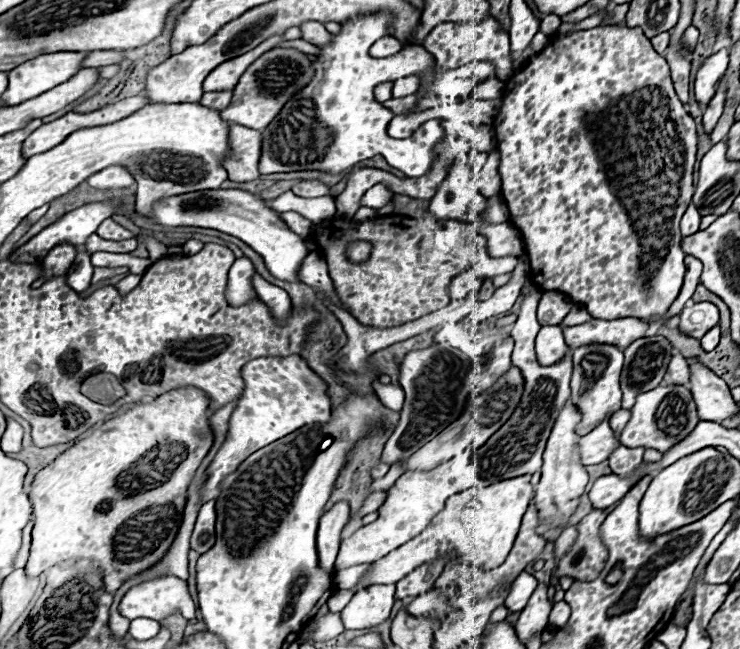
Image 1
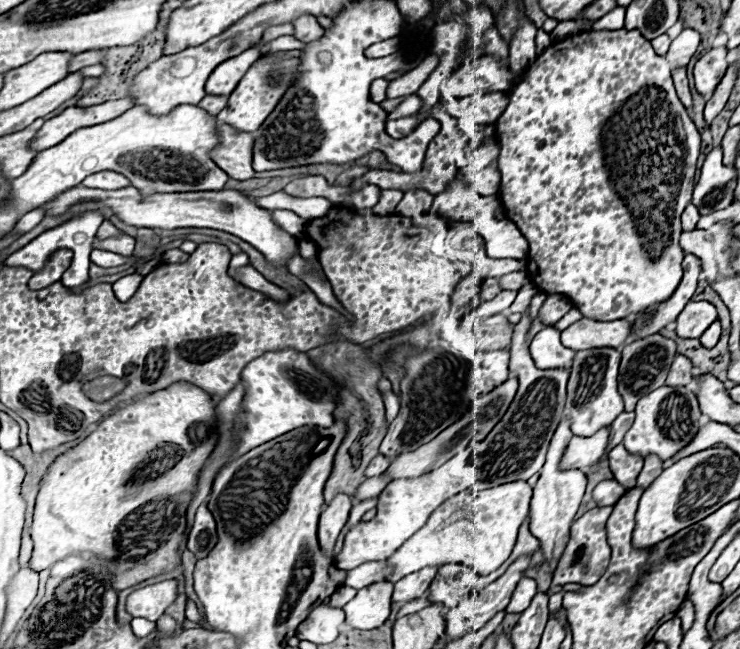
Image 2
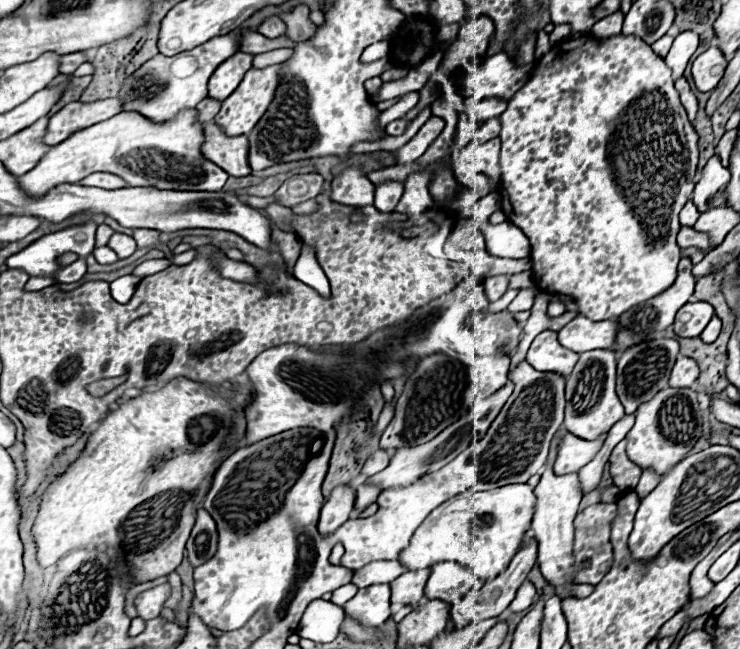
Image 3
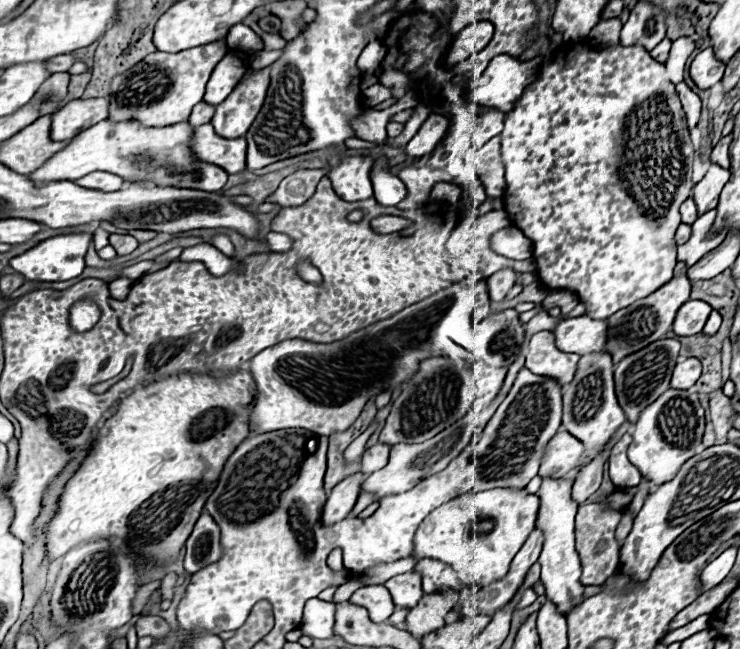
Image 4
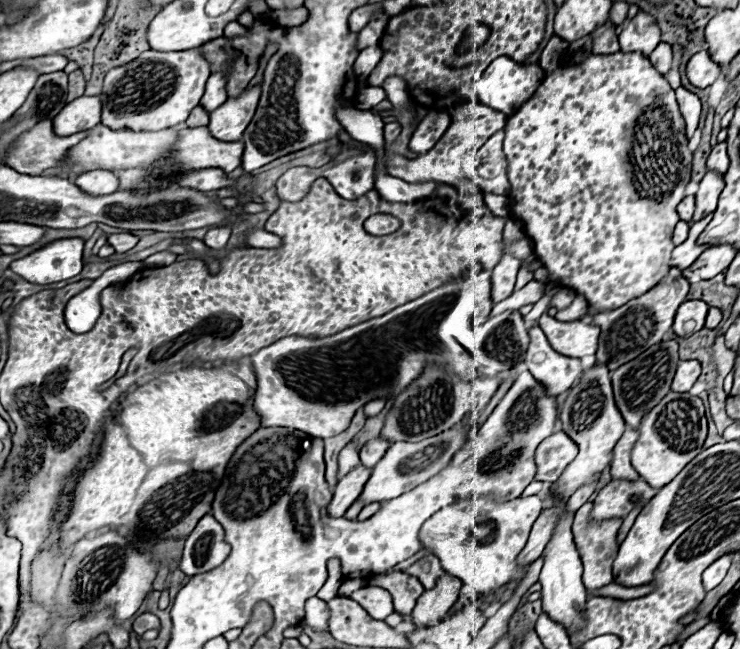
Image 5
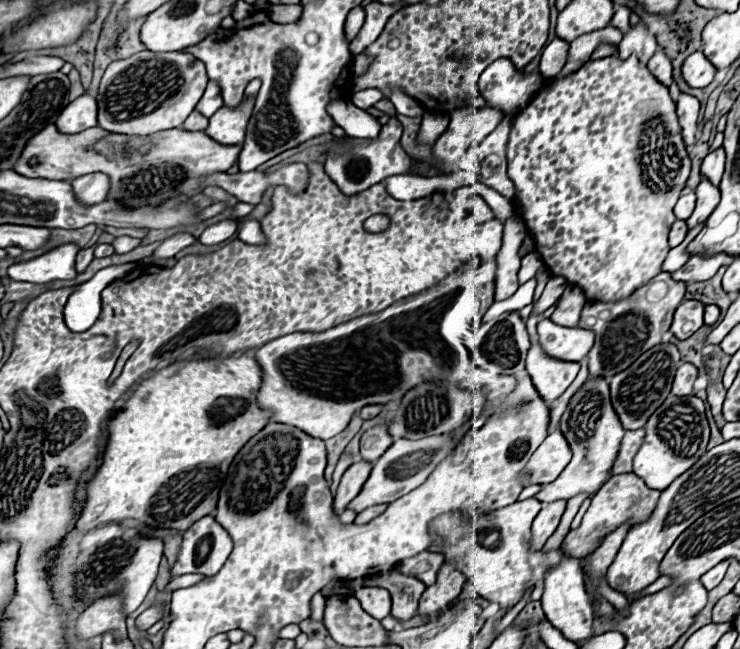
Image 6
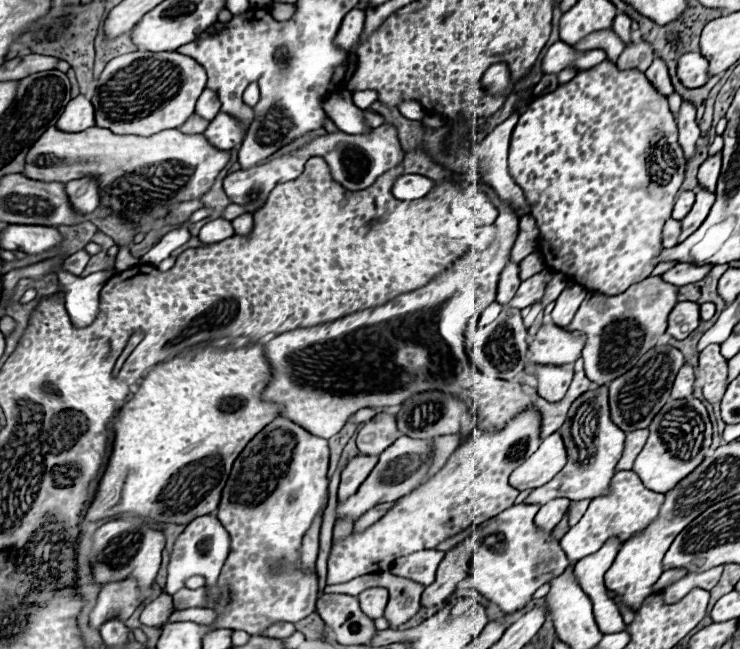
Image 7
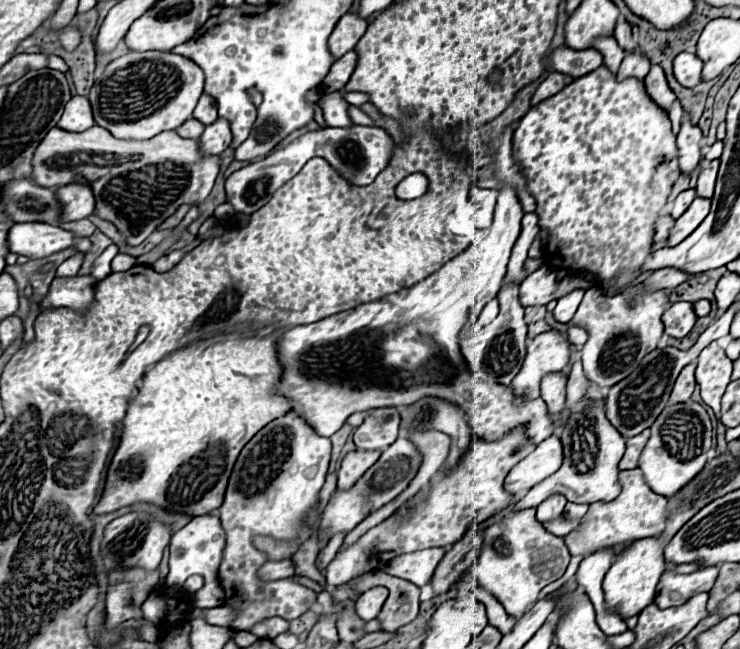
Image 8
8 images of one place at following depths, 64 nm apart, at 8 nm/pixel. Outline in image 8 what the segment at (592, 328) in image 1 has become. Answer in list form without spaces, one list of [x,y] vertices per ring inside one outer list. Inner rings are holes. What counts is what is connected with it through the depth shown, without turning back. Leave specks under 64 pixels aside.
[[[548,330],[538,334],[528,344],[528,354],[522,364],[522,370],[512,380],[512,388],[518,396],[538,398],[540,380],[548,372],[560,372],[564,364],[570,362],[570,342],[562,338],[558,330]]]

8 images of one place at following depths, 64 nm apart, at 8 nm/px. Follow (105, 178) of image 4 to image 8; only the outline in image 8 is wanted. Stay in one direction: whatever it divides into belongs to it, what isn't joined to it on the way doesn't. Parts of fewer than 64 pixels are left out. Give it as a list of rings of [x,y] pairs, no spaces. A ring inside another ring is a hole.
[[[88,184],[60,186],[56,194],[58,194],[60,204],[62,204],[62,218],[64,218],[64,222],[88,218],[94,212],[96,200],[94,200],[92,188],[88,188]]]

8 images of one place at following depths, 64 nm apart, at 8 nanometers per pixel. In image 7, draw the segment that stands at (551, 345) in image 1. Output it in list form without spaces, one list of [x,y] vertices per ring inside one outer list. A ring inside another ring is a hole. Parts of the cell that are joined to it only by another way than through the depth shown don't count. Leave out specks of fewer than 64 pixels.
[[[528,364],[526,366],[532,376],[538,380],[538,396],[542,396],[548,402],[558,402],[572,382],[574,368],[572,366],[546,366],[546,364]]]

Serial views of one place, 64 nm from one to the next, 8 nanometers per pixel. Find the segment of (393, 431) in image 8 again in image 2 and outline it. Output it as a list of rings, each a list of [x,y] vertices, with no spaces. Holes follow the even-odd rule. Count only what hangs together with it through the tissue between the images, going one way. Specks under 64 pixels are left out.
[[[378,454],[378,456],[370,462],[370,466],[366,468],[366,476],[368,476],[368,478],[372,478],[372,476],[380,476],[380,474],[384,474],[384,472],[388,470],[388,466],[390,466],[390,460],[388,460],[386,456]]]

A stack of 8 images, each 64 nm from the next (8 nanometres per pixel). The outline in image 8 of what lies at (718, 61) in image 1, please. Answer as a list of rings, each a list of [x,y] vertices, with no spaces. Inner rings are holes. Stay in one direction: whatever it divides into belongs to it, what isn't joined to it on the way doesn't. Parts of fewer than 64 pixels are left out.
[[[682,52],[674,58],[674,76],[684,88],[694,88],[702,82],[704,62],[690,52]]]

